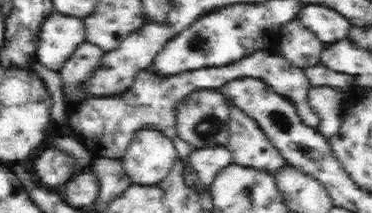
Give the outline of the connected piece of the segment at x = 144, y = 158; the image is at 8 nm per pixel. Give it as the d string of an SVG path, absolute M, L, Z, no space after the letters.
M143 127L135 130L123 160L134 183L156 184L175 166L176 147L160 129Z

